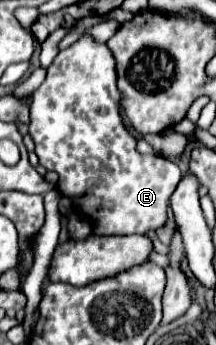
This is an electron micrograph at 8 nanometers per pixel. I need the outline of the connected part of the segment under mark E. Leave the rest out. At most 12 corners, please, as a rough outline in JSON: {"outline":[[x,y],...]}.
{"outline":[[83,34],[29,136],[95,234],[165,224],[181,170],[141,156],[115,58]]}

